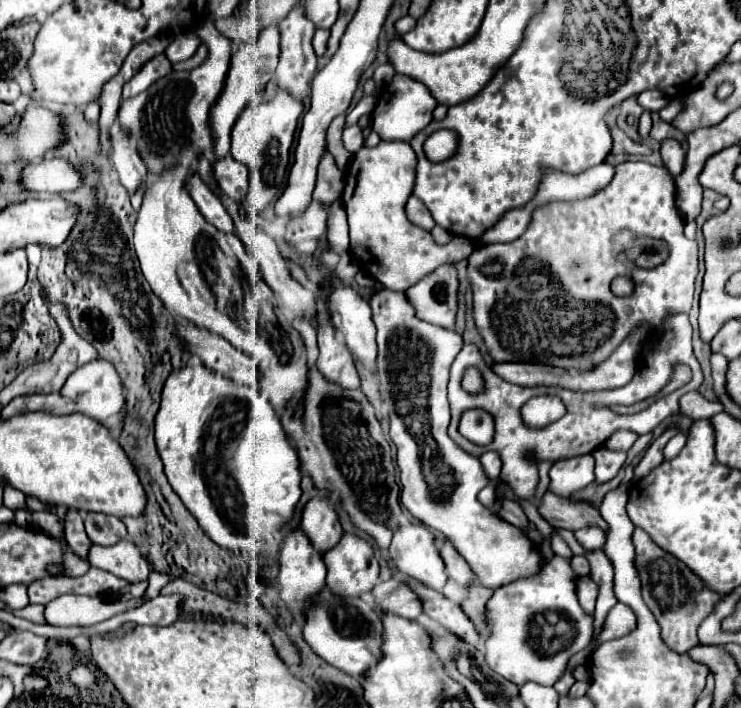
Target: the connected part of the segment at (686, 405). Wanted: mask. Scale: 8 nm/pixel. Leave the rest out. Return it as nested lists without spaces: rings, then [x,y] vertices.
[[[691,391],[681,397],[681,413],[693,417],[693,419],[709,419],[715,413],[721,413],[723,405],[719,401],[707,401],[697,391]]]

